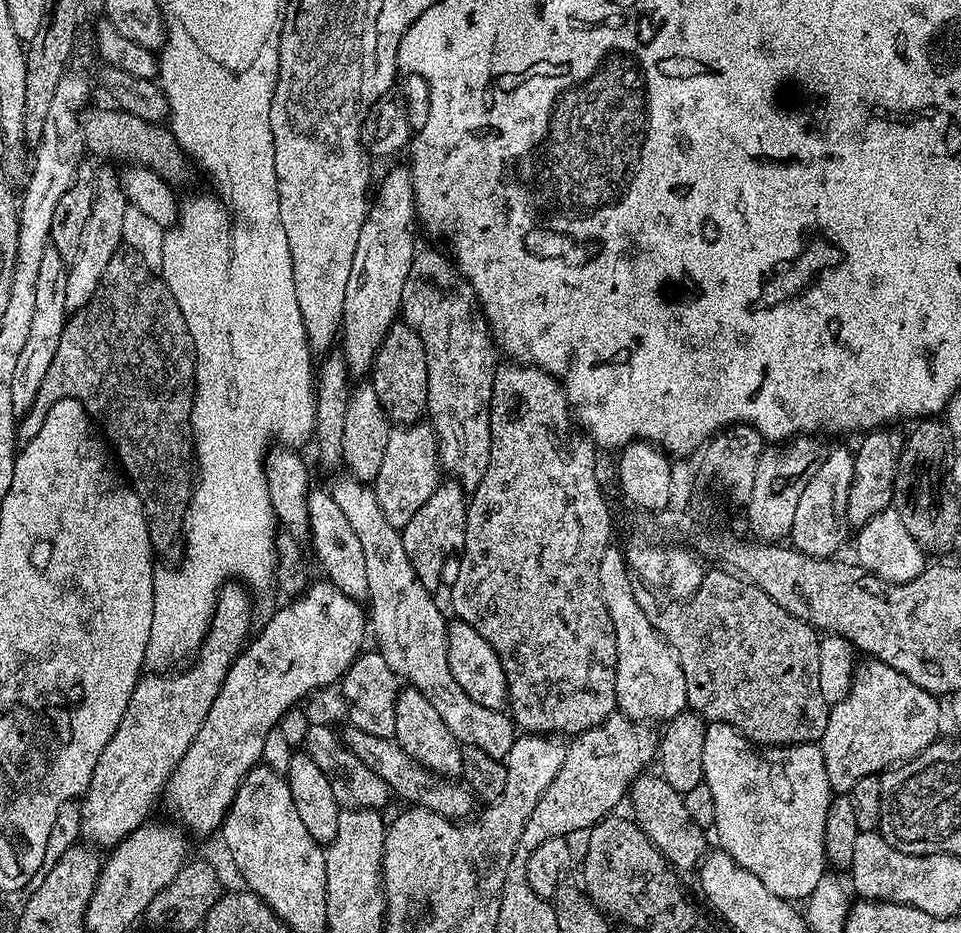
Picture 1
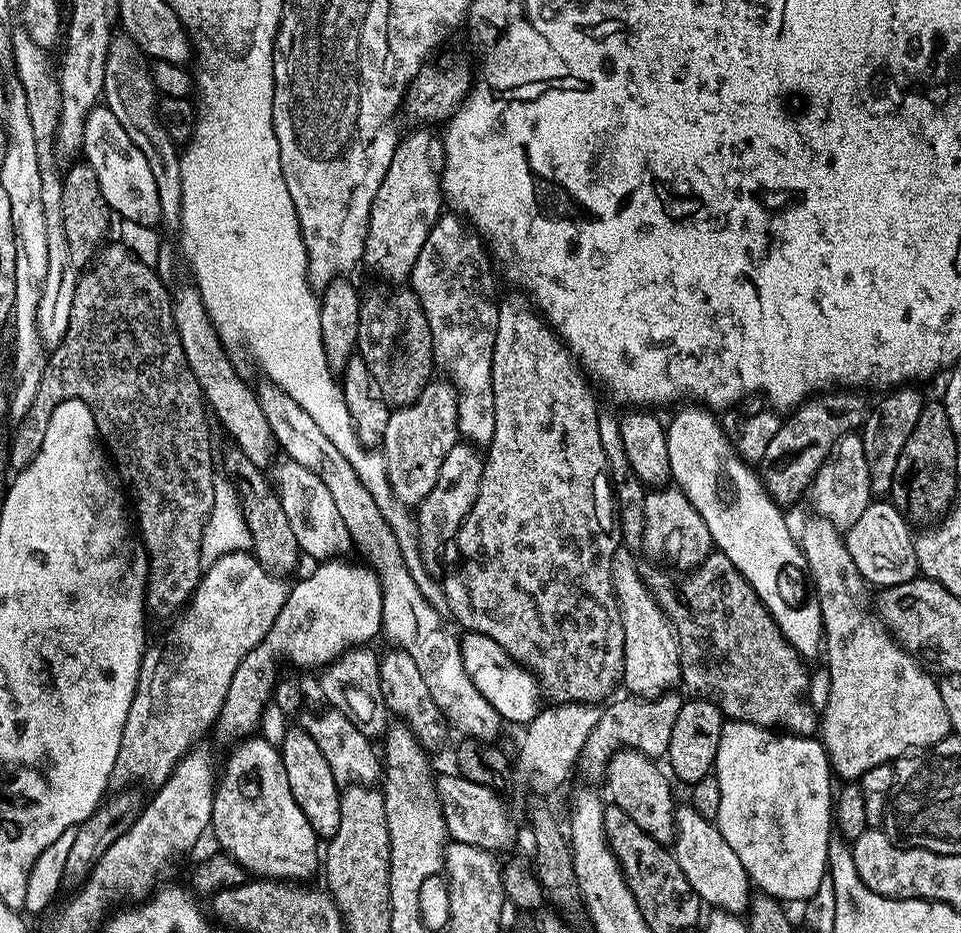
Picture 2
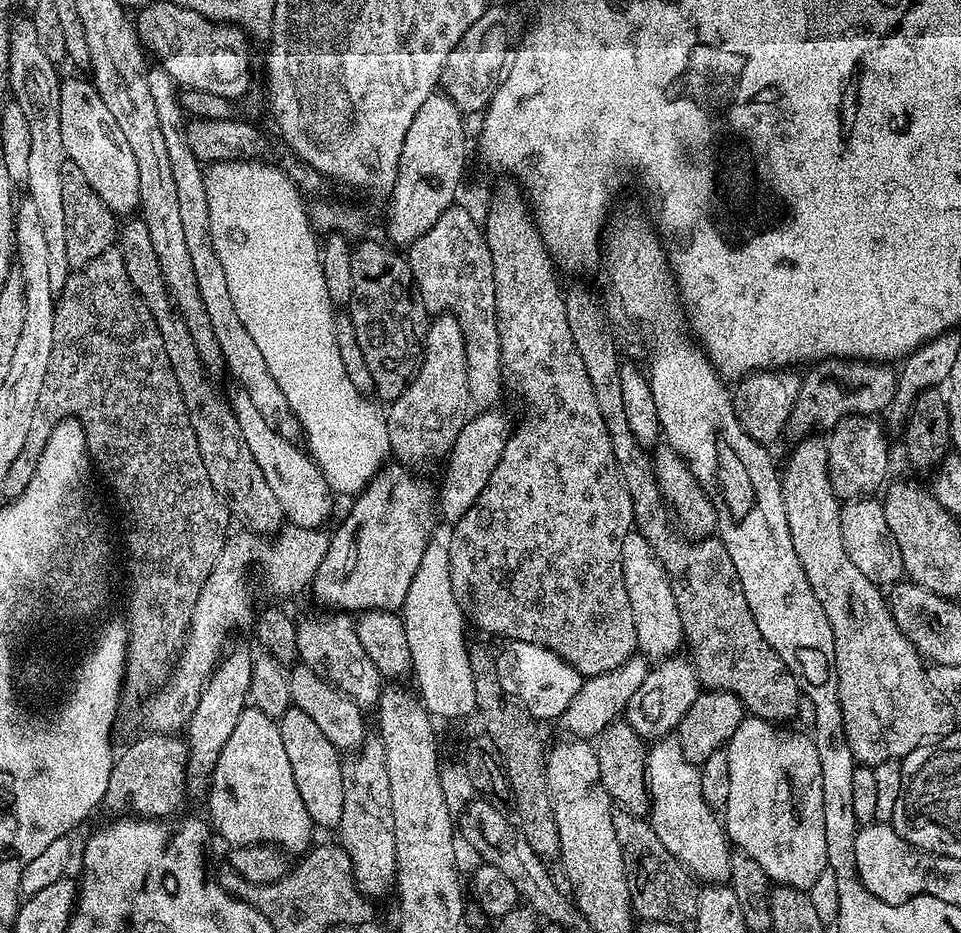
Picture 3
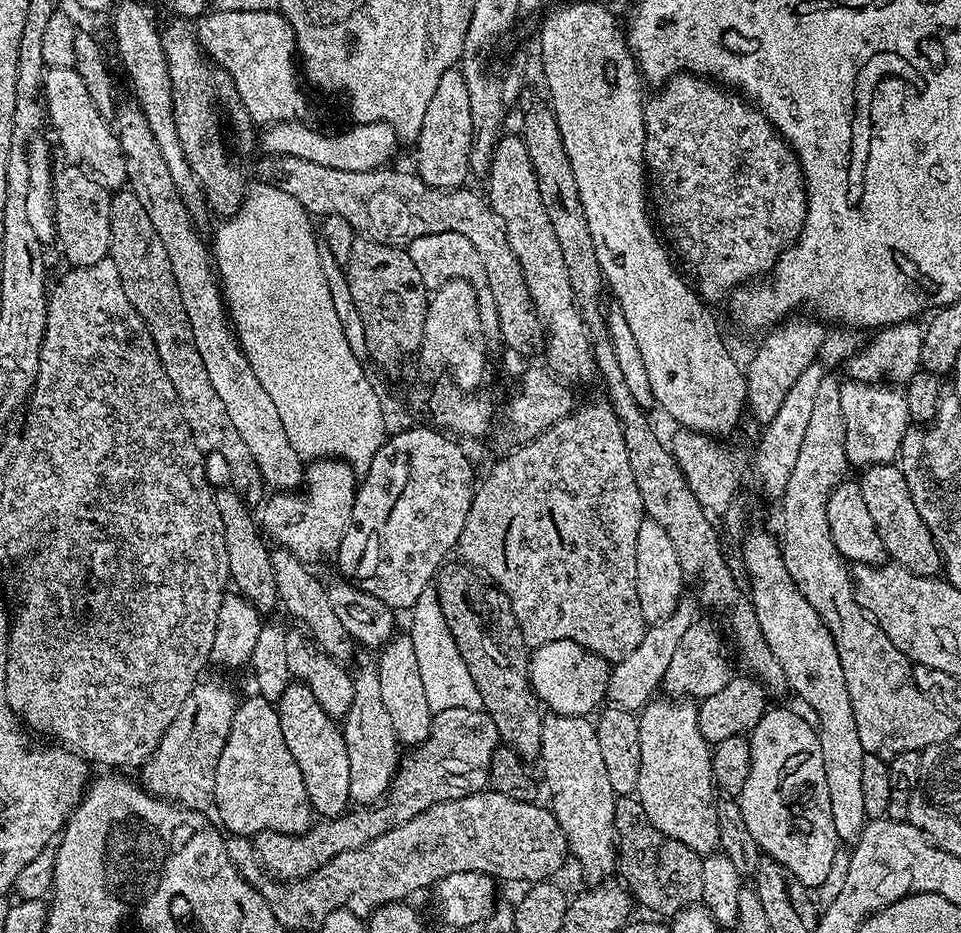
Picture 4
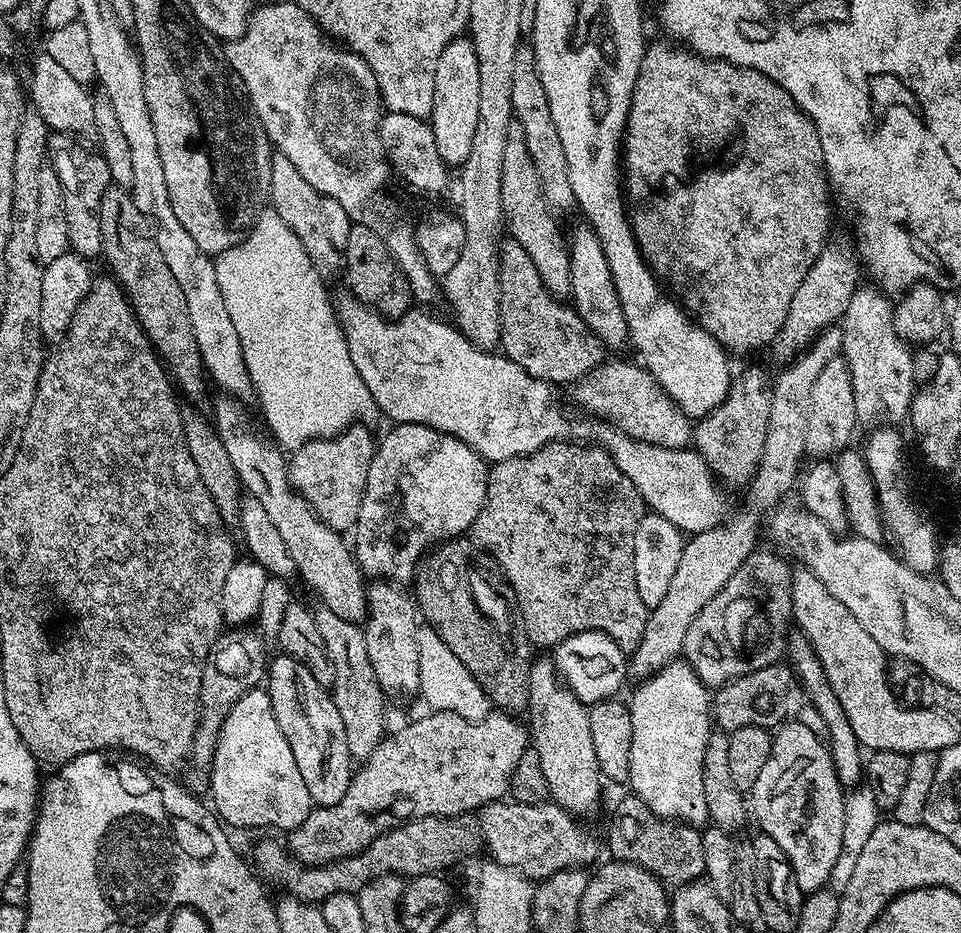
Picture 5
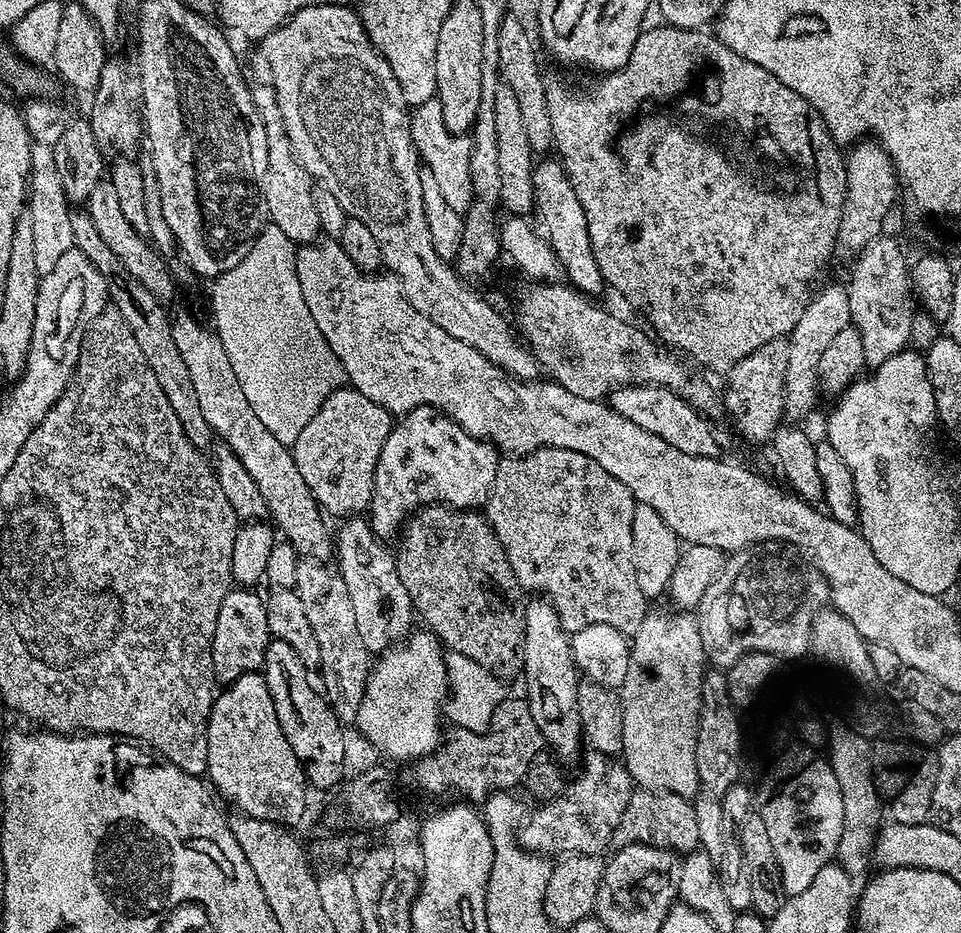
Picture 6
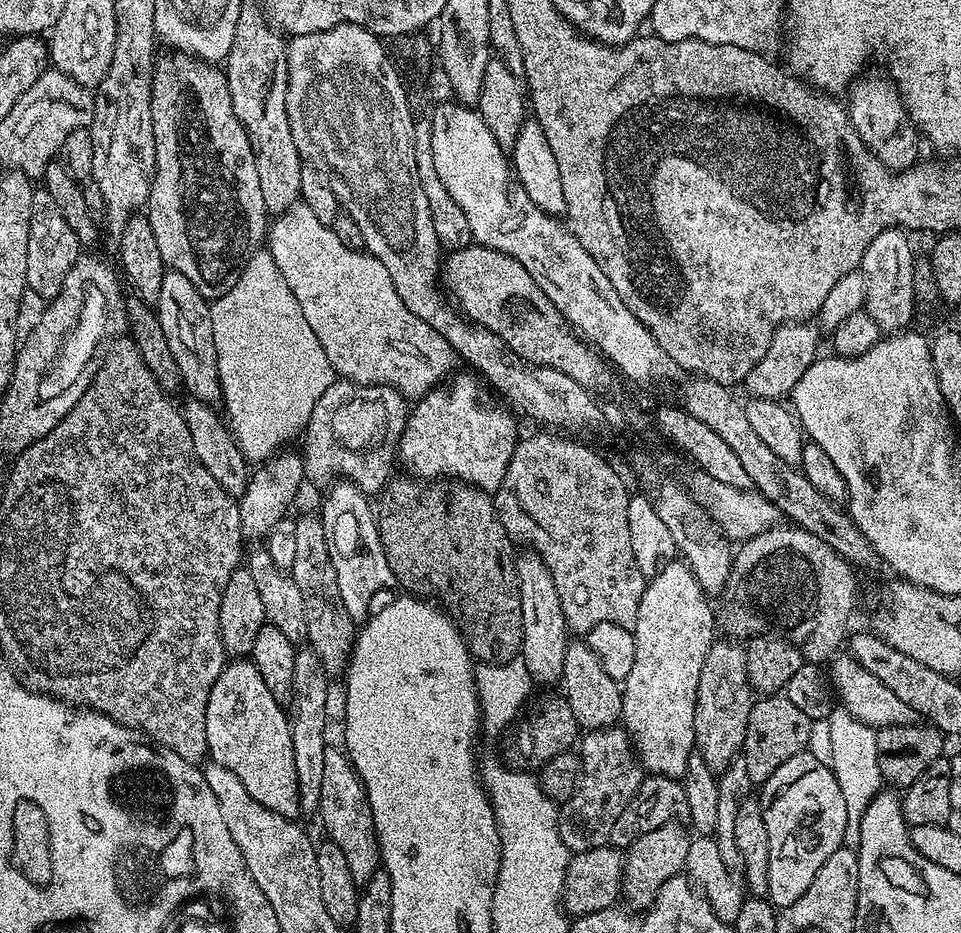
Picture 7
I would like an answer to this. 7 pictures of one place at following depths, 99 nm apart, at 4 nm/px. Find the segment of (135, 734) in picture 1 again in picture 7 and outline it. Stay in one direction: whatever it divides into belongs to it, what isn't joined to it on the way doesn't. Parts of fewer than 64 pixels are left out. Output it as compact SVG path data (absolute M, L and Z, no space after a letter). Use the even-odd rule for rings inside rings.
M343 378L333 380L330 386L326 386L326 394L318 398L318 406L314 406L314 414L310 414L308 426L302 433L305 477L311 483L313 480L324 485L339 478L357 484L369 494L383 493L388 481L393 479L392 463L397 463L400 439L408 425L409 415L409 401L396 388L385 384L356 384Z

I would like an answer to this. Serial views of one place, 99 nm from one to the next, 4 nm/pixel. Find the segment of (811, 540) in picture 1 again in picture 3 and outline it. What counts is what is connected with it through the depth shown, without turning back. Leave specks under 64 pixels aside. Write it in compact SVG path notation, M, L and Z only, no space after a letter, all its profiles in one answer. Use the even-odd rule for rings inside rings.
M844 416L827 433L828 477L841 501L871 497L889 479L888 440L884 437L885 425L878 421L876 416Z

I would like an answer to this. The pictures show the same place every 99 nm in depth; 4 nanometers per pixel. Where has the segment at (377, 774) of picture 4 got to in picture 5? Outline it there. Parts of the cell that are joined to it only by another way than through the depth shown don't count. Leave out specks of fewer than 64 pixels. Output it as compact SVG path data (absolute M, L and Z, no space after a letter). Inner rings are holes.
M323 606L317 607L314 615L318 634L322 634L324 649L334 670L330 691L334 706L338 706L338 715L342 717L342 727L346 730L346 746L350 746L353 761L367 762L370 754L374 754L374 750L386 735L386 727L384 728L386 693L380 689L380 683L374 674L374 666L370 666L363 627L354 622L346 622L346 618L338 618L334 610Z

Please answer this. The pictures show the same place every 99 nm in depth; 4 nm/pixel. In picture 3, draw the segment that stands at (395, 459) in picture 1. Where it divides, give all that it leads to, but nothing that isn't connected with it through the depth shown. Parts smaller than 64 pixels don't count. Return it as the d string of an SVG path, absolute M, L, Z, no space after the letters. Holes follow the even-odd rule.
M440 314L428 325L424 339L424 358L408 389L391 401L387 409L387 447L391 455L405 466L424 464L427 460L447 457L462 426L470 418L472 395L468 389L468 363L462 326L453 316Z

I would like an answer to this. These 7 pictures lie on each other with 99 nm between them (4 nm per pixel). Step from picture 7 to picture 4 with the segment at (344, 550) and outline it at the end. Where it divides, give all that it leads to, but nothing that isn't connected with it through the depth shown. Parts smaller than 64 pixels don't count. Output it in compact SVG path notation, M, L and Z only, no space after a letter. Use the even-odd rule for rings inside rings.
M397 634L379 649L375 657L376 669L378 670L378 683L382 693L382 703L386 706L386 715L390 718L390 726L394 728L397 741L404 746L415 746L421 744L430 734L432 717L434 713L430 710L430 702L426 698L426 690L422 686L422 673L418 670L418 658L414 655L414 642L411 635Z

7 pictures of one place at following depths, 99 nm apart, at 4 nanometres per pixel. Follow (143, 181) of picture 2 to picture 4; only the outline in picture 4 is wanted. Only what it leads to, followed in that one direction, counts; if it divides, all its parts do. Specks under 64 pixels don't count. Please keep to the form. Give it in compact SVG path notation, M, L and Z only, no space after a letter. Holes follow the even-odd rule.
M48 68L44 73L42 98L46 103L46 120L60 139L60 148L65 152L67 163L83 168L89 176L100 180L109 190L121 189L128 178L125 168L125 154L120 137L111 123L98 114L97 107L90 99L90 93L75 68Z

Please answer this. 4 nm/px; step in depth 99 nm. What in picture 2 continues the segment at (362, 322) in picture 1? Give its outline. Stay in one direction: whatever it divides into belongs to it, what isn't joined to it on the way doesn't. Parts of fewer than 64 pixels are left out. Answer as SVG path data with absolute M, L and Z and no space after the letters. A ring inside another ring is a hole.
M417 127L397 143L386 178L382 178L382 186L374 194L374 206L370 206L363 263L369 264L384 282L404 282L411 277L414 262L418 262L430 230L442 215L442 140L437 133L435 136L428 131L432 130Z

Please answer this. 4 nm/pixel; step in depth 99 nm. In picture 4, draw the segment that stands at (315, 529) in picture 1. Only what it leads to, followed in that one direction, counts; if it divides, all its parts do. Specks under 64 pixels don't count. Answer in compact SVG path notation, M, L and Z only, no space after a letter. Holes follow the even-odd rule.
M129 102L125 108L124 105L117 107L114 129L120 137L121 148L125 154L127 183L149 211L150 219L166 246L174 279L178 282L182 303L190 326L193 327L195 345L198 346L211 383L226 406L232 425L242 434L242 439L254 456L261 477L269 489L276 492L299 489L304 483L306 471L305 461L300 461L302 453L290 446L290 438L286 434L286 426L282 426L282 418L278 418L274 398L270 398L262 382L258 382L258 374L254 374L254 366L250 366L248 353L240 347L240 342L236 339L209 249L207 252L203 240L196 233L199 232L197 225L193 224L186 206L176 195L174 178L170 178L170 166L166 166L166 161L162 158L162 150L158 148L158 142L154 140L154 133L150 130L150 122L146 122L146 114L142 114L139 104Z

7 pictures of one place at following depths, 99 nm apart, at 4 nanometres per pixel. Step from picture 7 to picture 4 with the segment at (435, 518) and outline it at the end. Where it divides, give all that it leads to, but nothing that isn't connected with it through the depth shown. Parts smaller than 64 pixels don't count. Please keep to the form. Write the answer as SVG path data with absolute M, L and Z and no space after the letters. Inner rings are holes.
M463 562L452 563L441 564L439 572L434 577L434 587L442 610L442 618L450 628L454 646L458 646L458 654L462 654L462 662L466 662L466 670L470 670L470 678L474 678L474 686L478 686L478 694L482 698L482 709L494 722L500 735L501 745L516 753L521 761L535 761L540 754L544 716L541 702L532 688L532 683L528 680L529 645L524 643L522 630L500 589L485 579L475 568L470 568Z

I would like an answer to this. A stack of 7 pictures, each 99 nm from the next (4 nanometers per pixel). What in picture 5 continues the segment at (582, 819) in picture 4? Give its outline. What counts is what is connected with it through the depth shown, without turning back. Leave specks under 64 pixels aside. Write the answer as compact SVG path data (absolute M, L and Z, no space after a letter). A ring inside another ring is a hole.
M533 659L528 675L526 709L530 740L538 754L538 762L542 762L542 770L546 773L549 797L577 818L584 818L587 812L595 810L602 785L598 757L594 754L594 741L590 735L588 709L589 705L578 699L556 675L556 666L551 659Z

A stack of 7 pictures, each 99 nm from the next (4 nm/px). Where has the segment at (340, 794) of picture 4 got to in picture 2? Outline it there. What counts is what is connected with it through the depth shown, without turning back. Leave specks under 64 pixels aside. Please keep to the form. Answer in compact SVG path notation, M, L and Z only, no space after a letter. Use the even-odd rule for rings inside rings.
M292 726L278 747L282 766L286 766L286 778L290 778L290 790L294 793L294 802L302 806L306 822L314 826L317 837L331 838L334 834L338 834L342 788L334 782L334 774L330 774L330 766L326 763L322 750L318 750L318 742L314 742L314 738L305 728Z

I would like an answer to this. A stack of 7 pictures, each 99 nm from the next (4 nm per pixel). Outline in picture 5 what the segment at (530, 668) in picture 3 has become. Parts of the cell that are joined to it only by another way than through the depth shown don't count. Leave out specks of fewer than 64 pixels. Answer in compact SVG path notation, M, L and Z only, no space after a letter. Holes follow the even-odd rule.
M579 632L562 643L555 645L554 663L556 675L564 681L564 685L578 699L586 705L594 705L599 700L615 697L616 692L624 684L624 679L629 679L629 657L611 640L601 632Z

